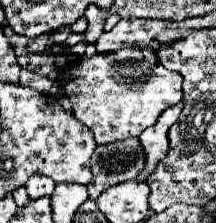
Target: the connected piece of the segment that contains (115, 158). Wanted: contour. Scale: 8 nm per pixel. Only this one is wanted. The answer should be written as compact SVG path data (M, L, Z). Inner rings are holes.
M137 137L101 145L91 155L93 179L87 185L89 197L97 199L107 187L131 181L137 177L145 163L145 153Z

